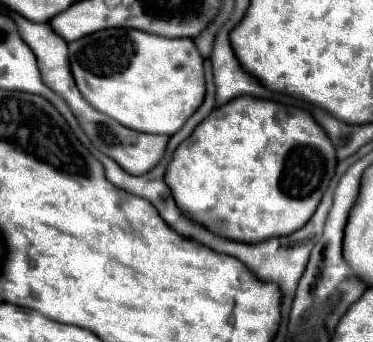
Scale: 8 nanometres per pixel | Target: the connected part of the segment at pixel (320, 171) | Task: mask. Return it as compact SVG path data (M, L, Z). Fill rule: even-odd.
M239 97L213 109L211 115L195 127L191 137L175 149L165 171L165 183L183 215L201 223L207 231L229 241L261 243L291 235L309 221L335 175L335 165L337 157L329 137L307 111L275 101Z

